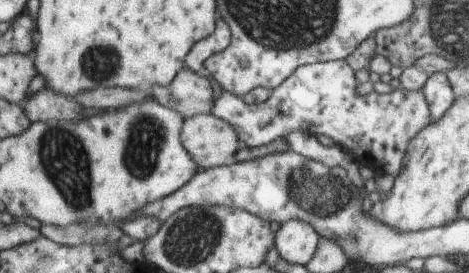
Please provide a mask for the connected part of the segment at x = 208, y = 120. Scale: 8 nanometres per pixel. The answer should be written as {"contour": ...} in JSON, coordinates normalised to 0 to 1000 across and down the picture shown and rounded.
{"contour":[[[429,418],[394,436],[386,513],[433,623],[475,608],[510,546],[507,476],[461,421]]]}

